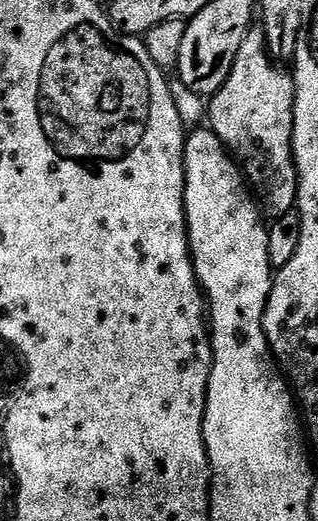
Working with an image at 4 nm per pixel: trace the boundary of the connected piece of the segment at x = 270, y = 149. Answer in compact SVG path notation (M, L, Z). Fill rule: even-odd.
M254 29L243 41L227 81L207 103L208 126L243 164L243 174L252 190L269 199L289 198L281 203L280 210L285 213L294 210L299 186L293 156L296 92L292 74L269 58L265 32Z

